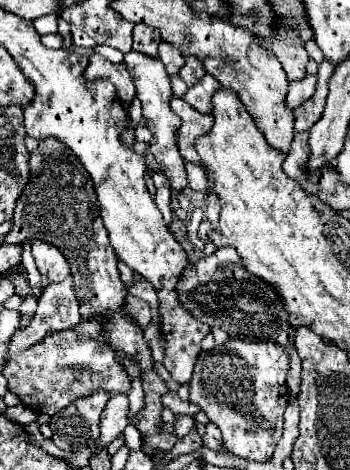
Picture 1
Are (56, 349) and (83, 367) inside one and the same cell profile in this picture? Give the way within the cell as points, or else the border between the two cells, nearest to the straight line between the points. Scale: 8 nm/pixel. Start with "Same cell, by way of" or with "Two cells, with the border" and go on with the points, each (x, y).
Same cell, by way of (67, 360)

